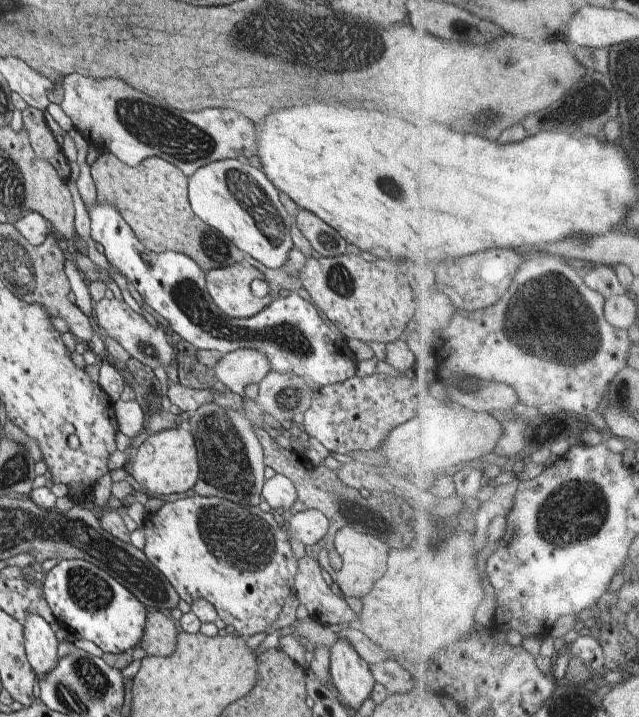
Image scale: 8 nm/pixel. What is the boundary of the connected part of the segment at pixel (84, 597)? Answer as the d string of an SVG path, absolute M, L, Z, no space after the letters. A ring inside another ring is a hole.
M62 559L44 578L44 598L56 621L76 639L94 642L104 653L132 650L140 642L148 609L113 575L82 559Z

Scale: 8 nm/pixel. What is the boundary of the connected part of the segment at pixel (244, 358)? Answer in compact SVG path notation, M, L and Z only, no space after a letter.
M242 348L226 353L218 362L210 365L214 378L221 384L245 395L246 387L252 383L259 384L272 368L266 354L262 350Z

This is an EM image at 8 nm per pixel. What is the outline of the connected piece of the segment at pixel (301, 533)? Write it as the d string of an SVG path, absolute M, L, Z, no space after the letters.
M308 509L293 513L292 518L287 520L287 525L290 537L296 538L305 546L312 546L326 536L329 520L320 510Z

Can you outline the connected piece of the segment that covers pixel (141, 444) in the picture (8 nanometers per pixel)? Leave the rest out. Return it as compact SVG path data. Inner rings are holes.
M187 426L143 435L136 444L138 446L136 458L130 463L130 473L138 484L146 487L148 497L184 494L194 488L200 476L200 464L194 436Z

